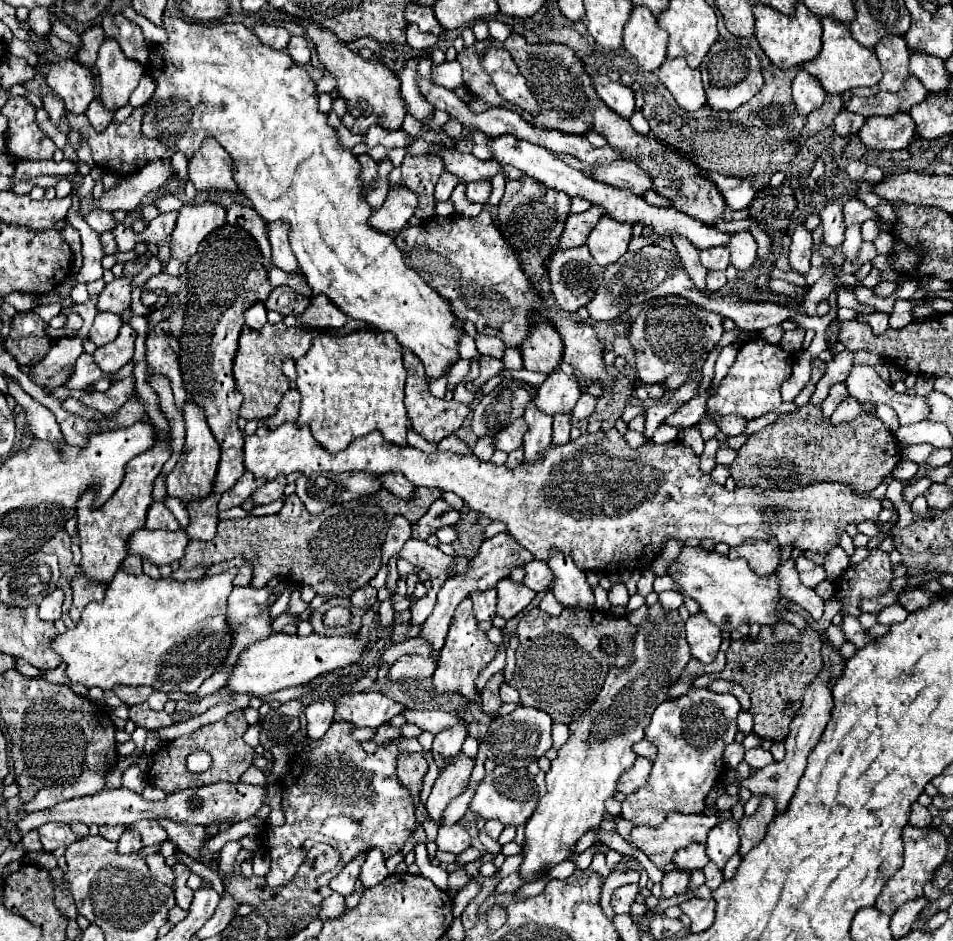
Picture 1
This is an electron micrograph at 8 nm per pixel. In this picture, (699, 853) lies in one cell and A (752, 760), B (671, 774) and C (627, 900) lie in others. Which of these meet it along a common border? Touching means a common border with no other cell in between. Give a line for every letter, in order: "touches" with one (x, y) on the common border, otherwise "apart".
A: apart
B: apart
C: apart

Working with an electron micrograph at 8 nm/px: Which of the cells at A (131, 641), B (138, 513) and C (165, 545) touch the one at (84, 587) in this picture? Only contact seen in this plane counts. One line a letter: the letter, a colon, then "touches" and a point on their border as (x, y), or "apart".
A: touches (92, 602)
B: touches (91, 579)
C: apart

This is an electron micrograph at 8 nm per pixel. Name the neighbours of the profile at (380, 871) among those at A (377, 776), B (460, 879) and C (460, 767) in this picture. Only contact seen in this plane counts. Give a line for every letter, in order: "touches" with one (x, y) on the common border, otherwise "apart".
A: touches (380, 850)
B: apart
C: apart

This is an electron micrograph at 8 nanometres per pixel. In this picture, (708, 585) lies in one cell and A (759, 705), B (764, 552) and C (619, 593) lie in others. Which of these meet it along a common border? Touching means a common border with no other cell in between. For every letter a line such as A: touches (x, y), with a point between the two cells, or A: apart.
A: touches (771, 625)
B: touches (750, 567)
C: apart

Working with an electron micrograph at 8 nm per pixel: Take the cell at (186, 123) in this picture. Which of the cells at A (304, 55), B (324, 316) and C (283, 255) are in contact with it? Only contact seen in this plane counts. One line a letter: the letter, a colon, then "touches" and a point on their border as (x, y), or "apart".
A: touches (292, 58)
B: touches (331, 302)
C: touches (288, 240)

